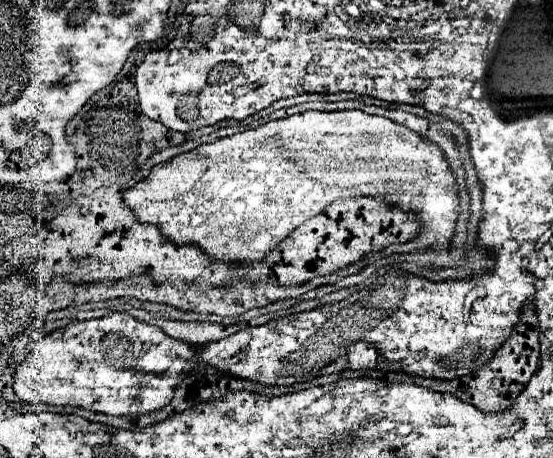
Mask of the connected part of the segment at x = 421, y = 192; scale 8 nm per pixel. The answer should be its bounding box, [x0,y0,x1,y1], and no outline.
[123,110,461,260]

